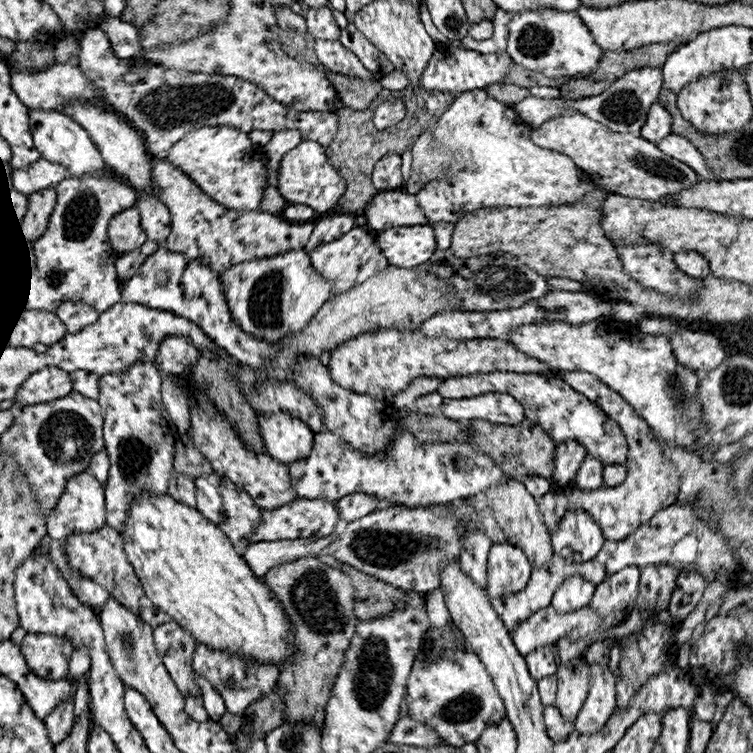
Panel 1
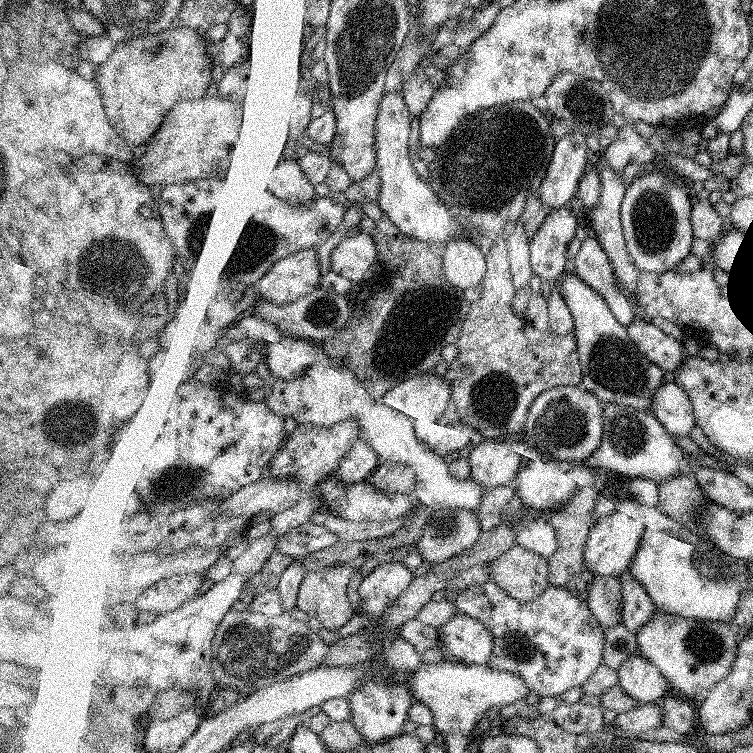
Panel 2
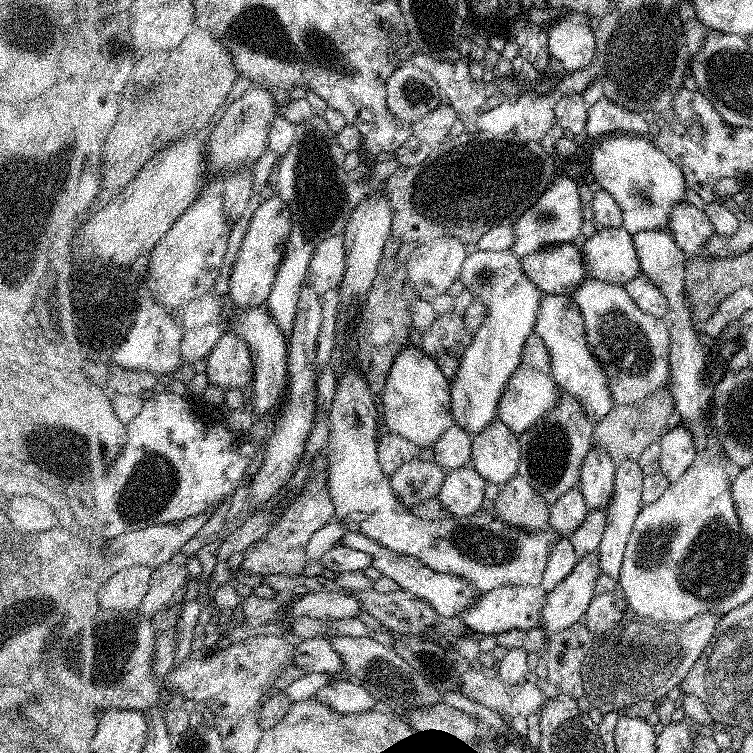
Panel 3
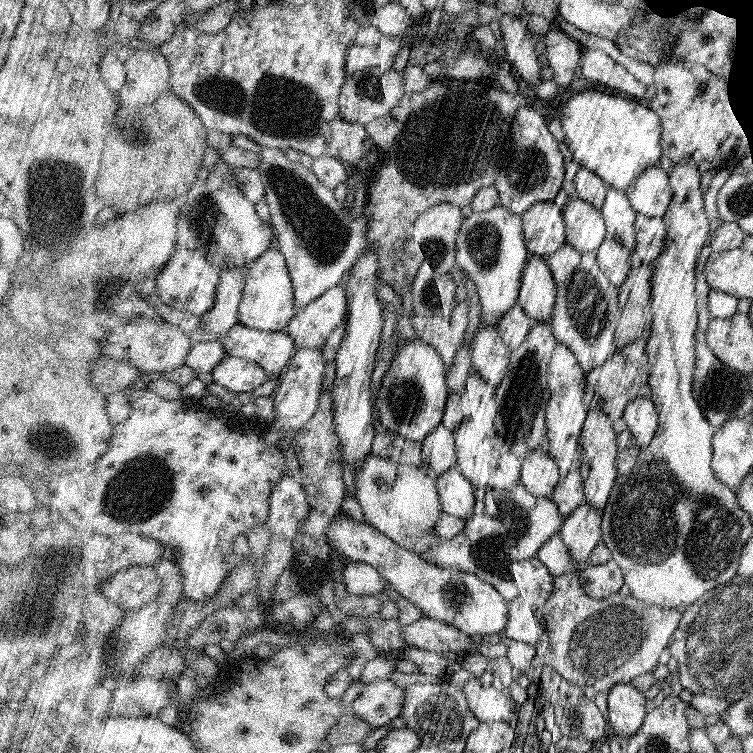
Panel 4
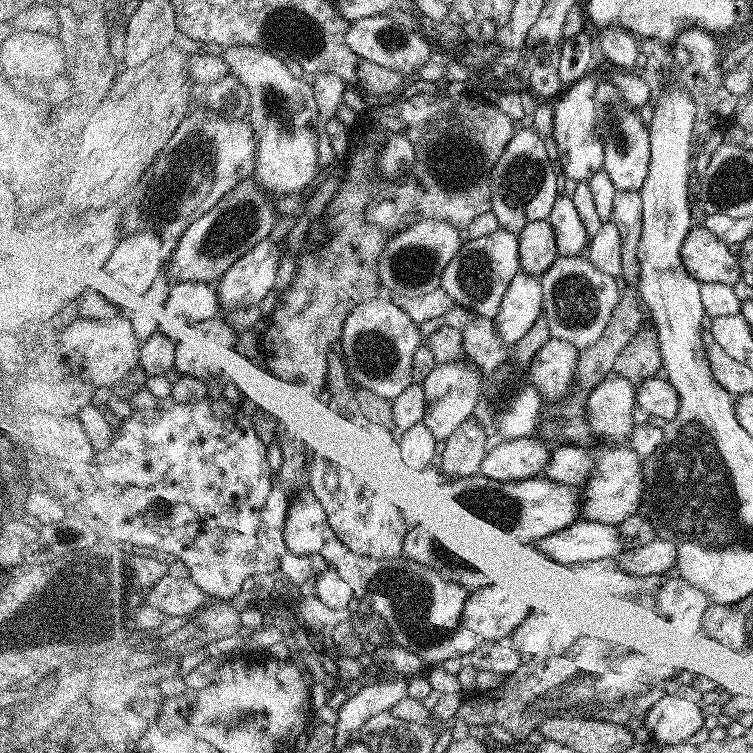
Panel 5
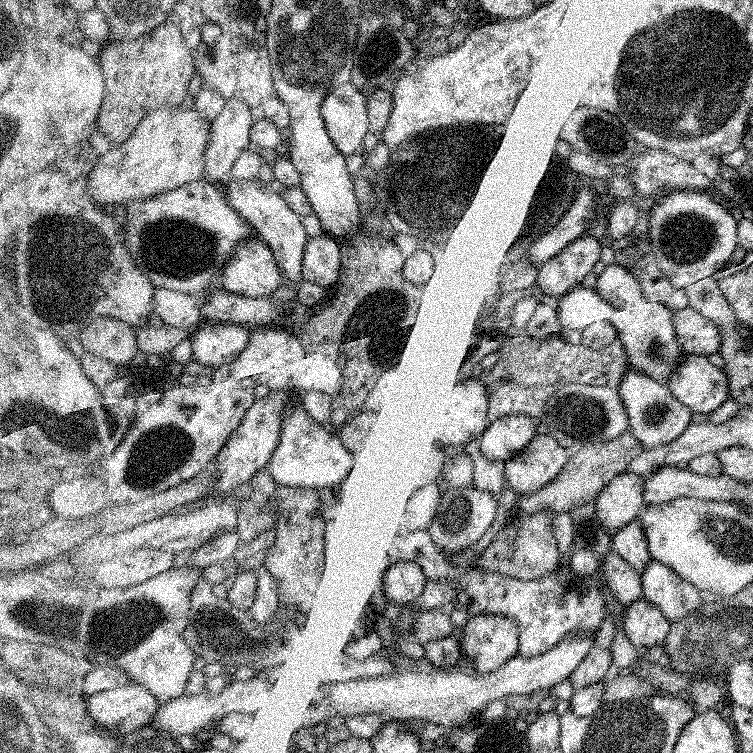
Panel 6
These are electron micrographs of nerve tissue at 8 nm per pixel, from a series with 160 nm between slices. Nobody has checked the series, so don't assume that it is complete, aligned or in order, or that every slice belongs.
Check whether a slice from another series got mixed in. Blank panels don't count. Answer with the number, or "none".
1

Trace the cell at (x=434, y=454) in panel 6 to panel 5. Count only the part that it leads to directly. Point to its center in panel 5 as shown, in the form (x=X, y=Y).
(x=375, y=409)

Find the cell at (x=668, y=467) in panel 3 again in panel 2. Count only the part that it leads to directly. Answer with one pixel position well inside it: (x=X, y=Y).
(x=723, y=487)

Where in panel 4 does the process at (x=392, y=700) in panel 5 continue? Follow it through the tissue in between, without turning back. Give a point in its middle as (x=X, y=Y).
(x=383, y=701)

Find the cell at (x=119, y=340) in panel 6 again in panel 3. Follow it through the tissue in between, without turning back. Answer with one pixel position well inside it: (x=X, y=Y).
(x=127, y=382)

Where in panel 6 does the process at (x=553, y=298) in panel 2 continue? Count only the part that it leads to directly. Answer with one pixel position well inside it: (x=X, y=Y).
(x=599, y=335)

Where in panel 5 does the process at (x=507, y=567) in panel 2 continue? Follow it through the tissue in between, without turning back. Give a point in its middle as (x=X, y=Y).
(x=462, y=457)

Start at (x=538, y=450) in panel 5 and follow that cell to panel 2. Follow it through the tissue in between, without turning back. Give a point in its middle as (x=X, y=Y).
(x=613, y=545)

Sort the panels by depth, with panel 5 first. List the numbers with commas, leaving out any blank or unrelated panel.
5, 4, 3, 6, 2

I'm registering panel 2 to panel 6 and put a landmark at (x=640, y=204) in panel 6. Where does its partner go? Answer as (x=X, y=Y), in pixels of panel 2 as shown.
(x=607, y=173)

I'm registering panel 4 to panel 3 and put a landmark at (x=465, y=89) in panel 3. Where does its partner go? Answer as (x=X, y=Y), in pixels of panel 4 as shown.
(x=416, y=36)

